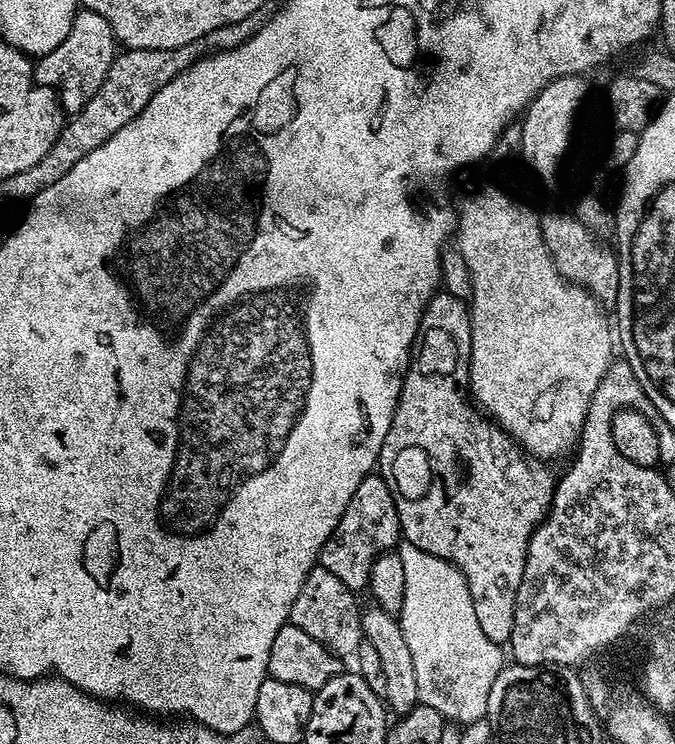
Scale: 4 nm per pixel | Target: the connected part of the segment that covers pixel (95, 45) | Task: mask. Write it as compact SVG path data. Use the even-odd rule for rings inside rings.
M87 10L77 11L70 26L70 34L66 34L66 38L57 48L43 53L35 61L36 83L54 89L65 109L79 110L90 97L98 94L108 68L117 55L118 41L112 32L110 22L106 22L102 14L94 14Z

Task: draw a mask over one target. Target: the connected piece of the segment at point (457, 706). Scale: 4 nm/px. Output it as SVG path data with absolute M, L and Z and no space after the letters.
M407 542L399 545L402 567L406 570L404 608L398 614L406 646L414 658L414 678L418 678L418 701L434 706L445 721L463 726L483 720L488 714L490 686L505 667L506 656L478 626L468 579L448 560Z

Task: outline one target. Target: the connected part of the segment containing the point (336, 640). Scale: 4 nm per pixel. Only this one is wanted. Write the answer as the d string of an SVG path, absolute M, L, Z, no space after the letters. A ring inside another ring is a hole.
M319 566L310 570L306 582L302 582L302 590L298 590L298 598L294 598L294 606L288 619L298 630L310 634L314 642L328 649L333 656L347 658L359 653L361 644L365 643L362 630L362 604L356 601L357 593L348 588L330 574L330 570Z

